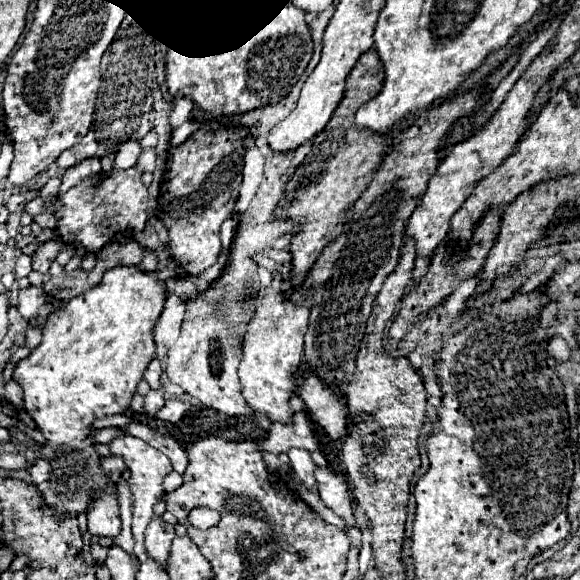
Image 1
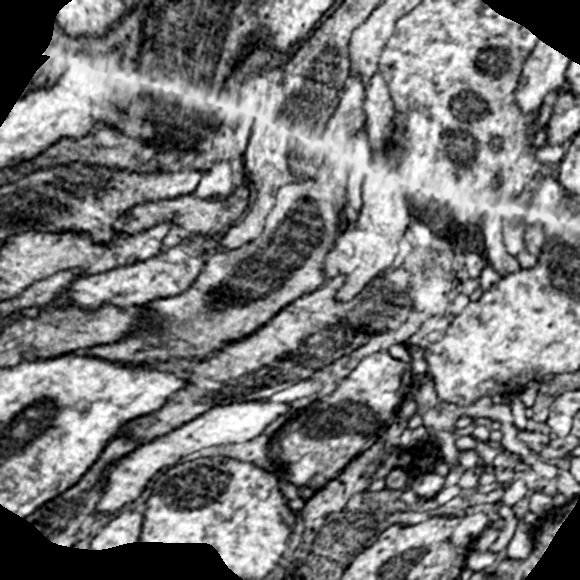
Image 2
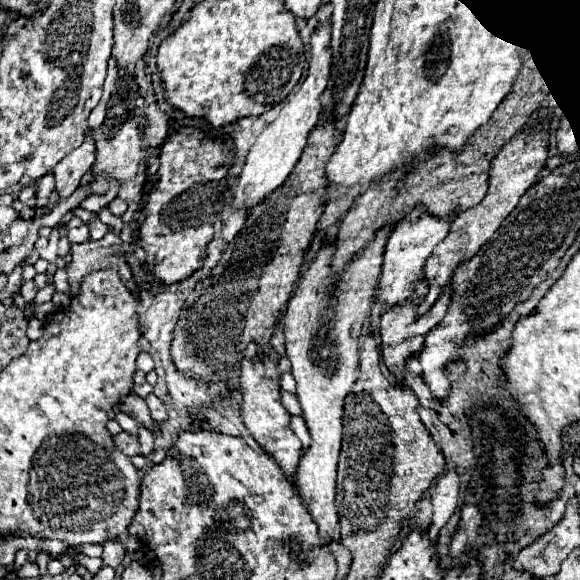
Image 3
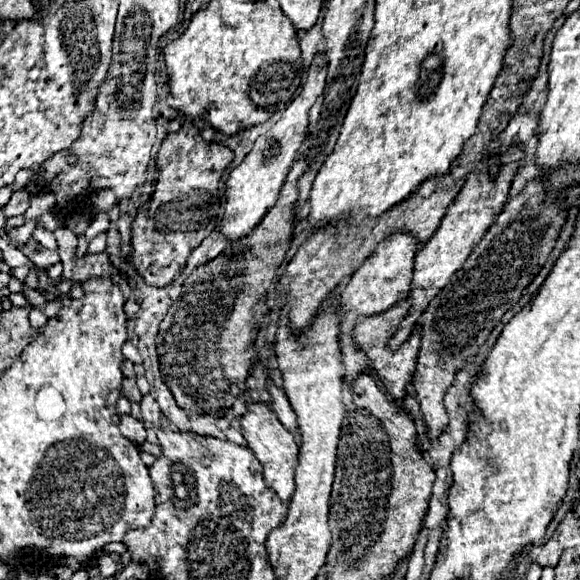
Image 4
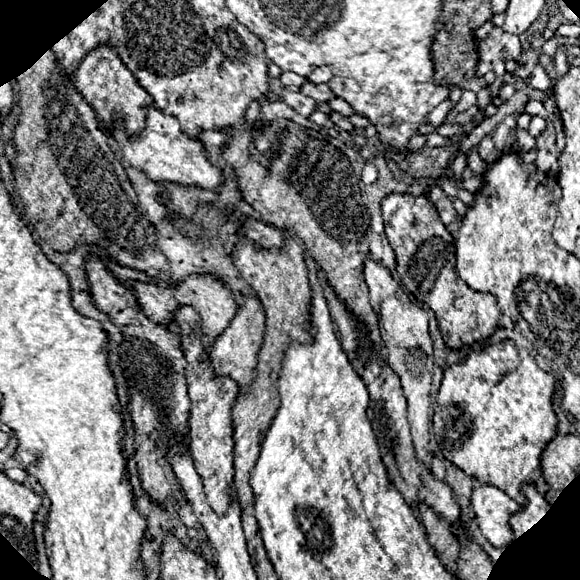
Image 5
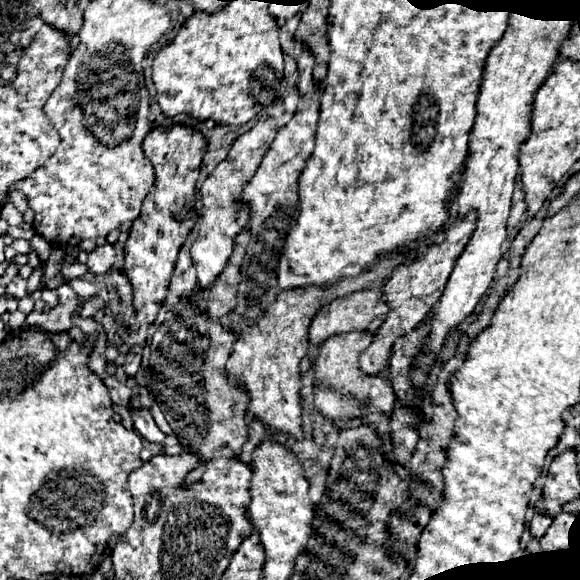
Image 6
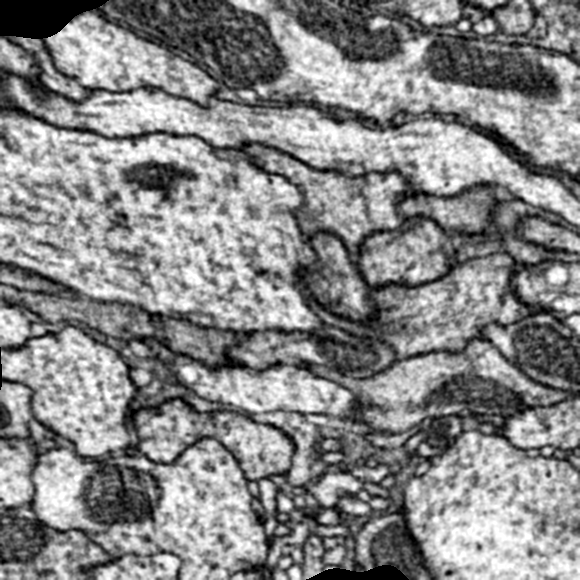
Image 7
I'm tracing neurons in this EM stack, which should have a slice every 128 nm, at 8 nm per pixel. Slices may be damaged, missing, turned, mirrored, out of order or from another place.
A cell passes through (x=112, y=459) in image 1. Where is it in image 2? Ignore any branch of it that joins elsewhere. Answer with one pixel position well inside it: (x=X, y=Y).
(x=534, y=238)

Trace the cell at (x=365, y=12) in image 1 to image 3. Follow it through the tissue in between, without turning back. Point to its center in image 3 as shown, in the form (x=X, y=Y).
(x=274, y=154)

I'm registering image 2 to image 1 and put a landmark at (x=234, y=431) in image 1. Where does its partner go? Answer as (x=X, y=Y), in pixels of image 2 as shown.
(x=427, y=205)

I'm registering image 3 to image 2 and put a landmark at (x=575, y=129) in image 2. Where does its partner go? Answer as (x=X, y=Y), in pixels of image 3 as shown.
(x=135, y=565)

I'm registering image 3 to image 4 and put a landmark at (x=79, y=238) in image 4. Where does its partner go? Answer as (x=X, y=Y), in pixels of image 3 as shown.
(x=82, y=241)

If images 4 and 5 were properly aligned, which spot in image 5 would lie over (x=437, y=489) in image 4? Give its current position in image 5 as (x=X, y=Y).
(x=51, y=252)

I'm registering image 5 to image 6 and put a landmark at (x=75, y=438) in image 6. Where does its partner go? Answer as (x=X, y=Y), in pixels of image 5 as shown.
(x=338, y=40)

